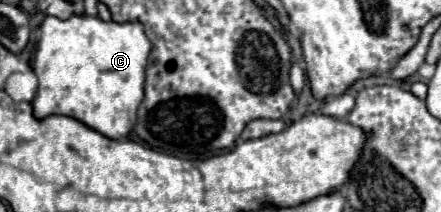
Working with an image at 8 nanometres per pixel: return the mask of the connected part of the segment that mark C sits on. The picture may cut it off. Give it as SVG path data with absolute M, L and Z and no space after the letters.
M46 16L40 24L38 48L34 54L32 70L38 76L38 92L32 100L34 116L72 116L86 124L88 128L110 136L112 140L122 140L130 134L138 106L144 98L144 70L148 64L148 54L152 50L152 42L146 38L142 24L138 22L102 22L92 16L70 16L68 20L60 20L56 16Z

